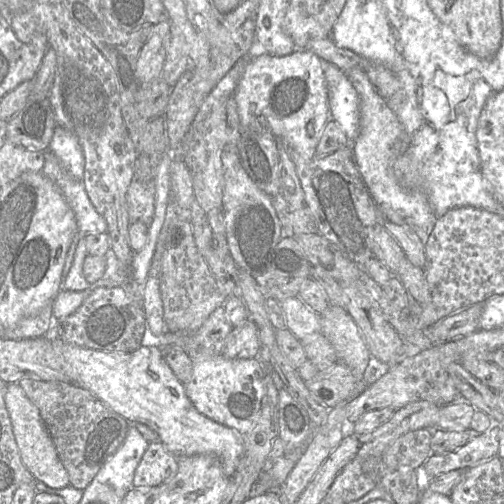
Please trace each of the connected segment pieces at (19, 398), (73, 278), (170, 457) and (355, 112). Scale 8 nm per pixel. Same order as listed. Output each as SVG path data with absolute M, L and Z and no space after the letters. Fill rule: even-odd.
M8 383L5 389L5 405L8 410L12 429L21 459L33 478L51 488L69 486L69 477L61 463L54 443L41 419L38 408L25 395L18 383Z
M78 233L66 255L63 267L63 288L66 290L82 291L88 289L92 283L83 274L83 264L87 257L85 241Z
M159 442L149 443L133 478L132 489L155 487L170 479L177 471L178 458Z
M321 59L325 76L331 121L336 122L349 140L354 141L360 131L360 106L358 94L348 78L332 62Z

